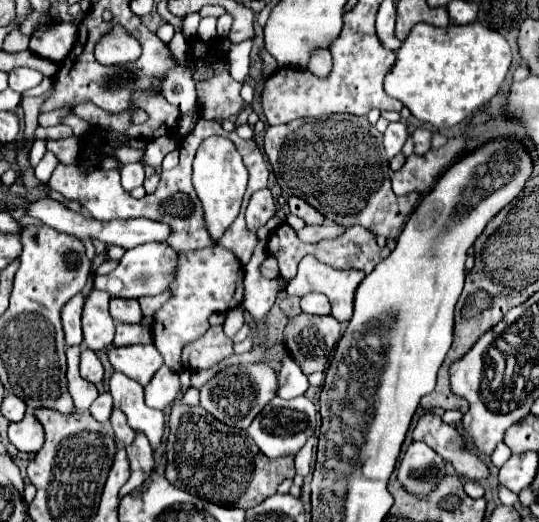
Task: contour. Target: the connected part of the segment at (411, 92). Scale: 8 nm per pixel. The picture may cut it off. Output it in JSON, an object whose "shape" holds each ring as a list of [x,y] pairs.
{"shape":[[[418,23],[398,49],[396,63],[384,79],[384,91],[402,101],[418,121],[446,129],[470,117],[498,93],[510,61],[508,41],[480,23],[448,27]]]}

